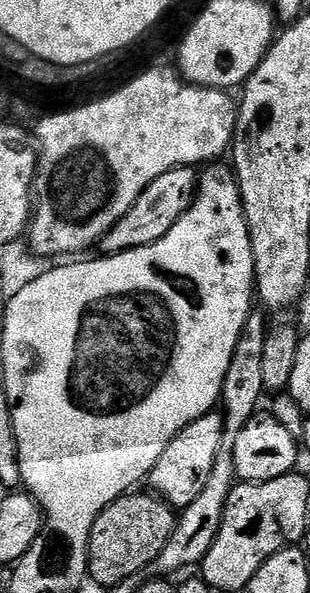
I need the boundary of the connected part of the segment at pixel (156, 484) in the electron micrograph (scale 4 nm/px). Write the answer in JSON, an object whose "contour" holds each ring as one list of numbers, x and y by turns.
{"contour":[[219,410,208,411,198,421,186,425,166,445,162,457,154,465,149,473,147,482,152,483,151,490,160,498,165,499,173,509,189,507,195,501,202,489,206,489,206,481,210,472,214,469,214,461,218,461,218,449,224,440,224,416]]}

